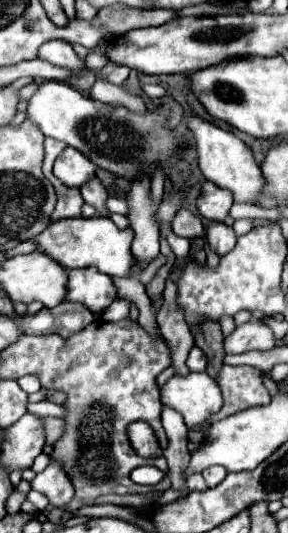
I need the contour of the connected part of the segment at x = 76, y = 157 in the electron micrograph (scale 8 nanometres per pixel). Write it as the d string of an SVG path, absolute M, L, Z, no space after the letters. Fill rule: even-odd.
M65 147L53 165L55 177L59 177L67 187L81 187L95 175L95 169L97 167L73 147Z

